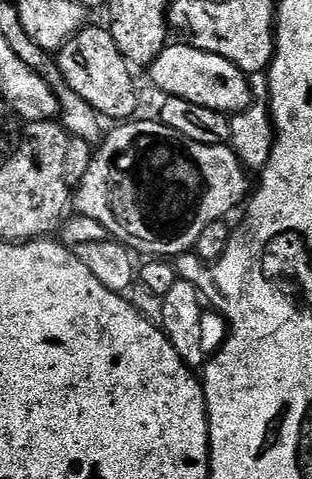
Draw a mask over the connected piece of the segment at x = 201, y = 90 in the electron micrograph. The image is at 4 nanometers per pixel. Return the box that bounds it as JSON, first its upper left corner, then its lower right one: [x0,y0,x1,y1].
[149,42,253,113]

